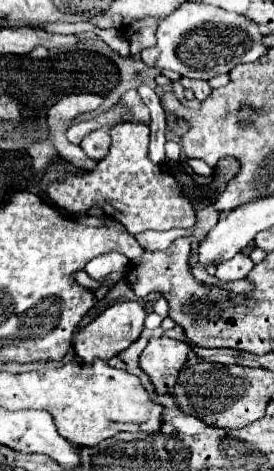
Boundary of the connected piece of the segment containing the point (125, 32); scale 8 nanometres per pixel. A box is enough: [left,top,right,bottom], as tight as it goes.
[122,16,162,56]

